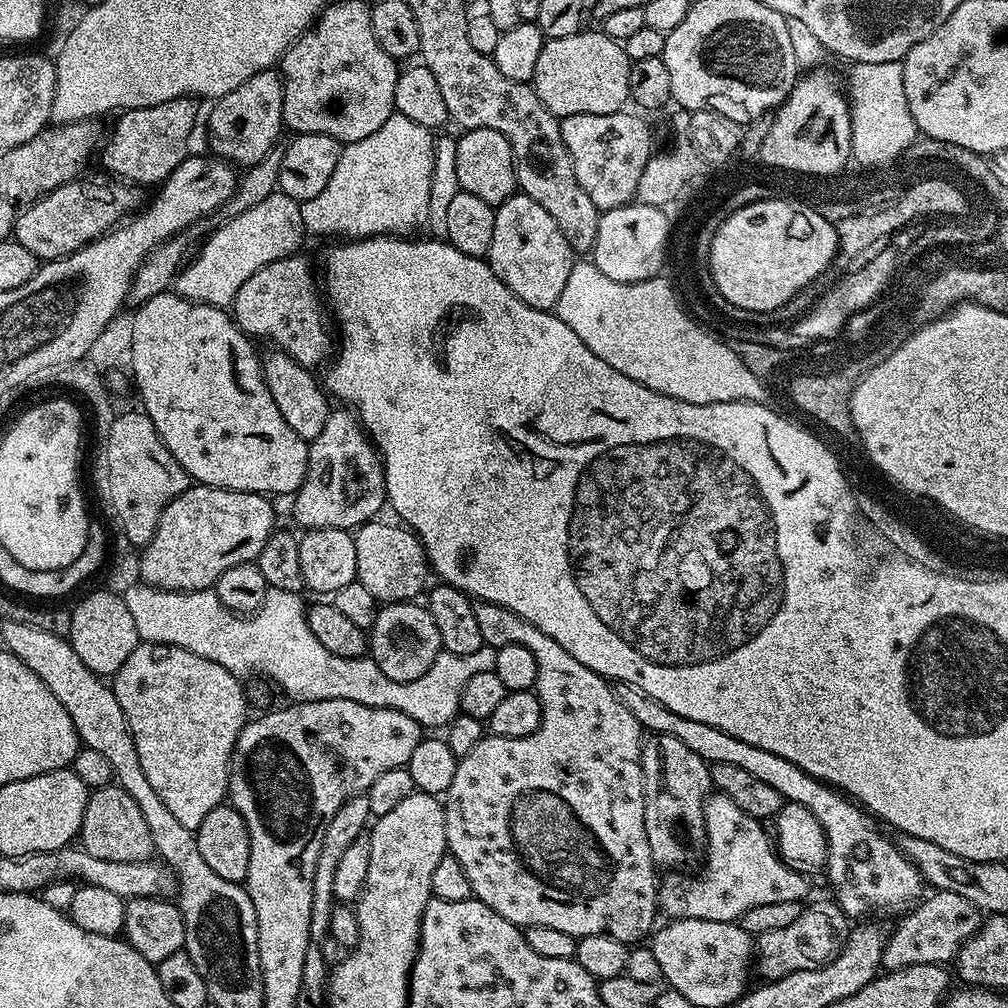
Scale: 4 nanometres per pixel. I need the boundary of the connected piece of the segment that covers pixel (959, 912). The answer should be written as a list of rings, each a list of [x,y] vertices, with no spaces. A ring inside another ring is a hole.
[[[933,891],[928,896],[925,895],[911,910],[903,913],[899,917],[900,925],[893,932],[887,933],[884,949],[882,950],[882,965],[887,971],[893,972],[906,966],[918,966],[919,964],[943,964],[955,961],[958,950],[980,929],[982,923],[981,909],[976,908],[966,898],[959,894]]]

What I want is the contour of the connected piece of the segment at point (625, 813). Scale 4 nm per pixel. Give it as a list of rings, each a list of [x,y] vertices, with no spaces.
[[[477,600],[474,603],[474,618],[478,622],[478,631],[482,633],[485,645],[521,644],[526,646],[526,650],[530,650],[530,654],[534,654],[534,662],[538,662],[538,678],[534,691],[540,700],[540,725],[534,730],[534,734],[526,734],[522,738],[502,738],[486,734],[480,739],[478,746],[470,750],[470,754],[457,759],[454,782],[450,782],[442,797],[447,851],[462,866],[472,887],[472,896],[490,906],[490,910],[502,914],[502,918],[506,918],[511,924],[551,926],[553,930],[562,930],[577,938],[604,932],[629,946],[639,945],[643,941],[640,939],[644,935],[647,937],[657,923],[656,872],[658,873],[658,866],[650,854],[650,842],[646,842],[644,780],[640,765],[642,729],[639,722],[634,718],[634,714],[630,714],[630,710],[626,710],[615,687],[609,681],[590,670],[590,666],[582,666],[582,662],[578,662],[574,654],[562,650],[562,646],[558,646],[558,642],[554,642],[550,634],[542,634],[538,626],[526,622],[526,618],[514,614],[514,610],[506,610],[506,606],[498,606],[494,602]]]

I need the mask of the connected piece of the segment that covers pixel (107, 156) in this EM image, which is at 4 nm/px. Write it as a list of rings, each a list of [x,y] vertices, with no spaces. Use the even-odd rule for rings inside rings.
[[[183,96],[174,98],[170,102],[162,102],[158,106],[149,108],[129,108],[119,113],[117,122],[110,128],[110,135],[103,141],[98,152],[98,160],[104,163],[104,168],[113,177],[127,182],[133,186],[159,186],[163,184],[174,169],[181,164],[190,154],[188,139],[192,136],[192,131],[196,128],[196,104],[195,99]]]

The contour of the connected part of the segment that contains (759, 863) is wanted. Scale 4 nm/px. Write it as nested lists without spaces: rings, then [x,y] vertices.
[[[719,794],[709,795],[704,803],[706,855],[699,869],[700,876],[685,884],[680,874],[669,875],[672,877],[668,880],[669,894],[678,903],[685,904],[685,917],[730,924],[739,921],[740,916],[754,906],[805,899],[804,895],[810,891],[809,877],[780,859],[764,828],[765,825],[746,814],[742,806],[734,806],[730,798]]]

